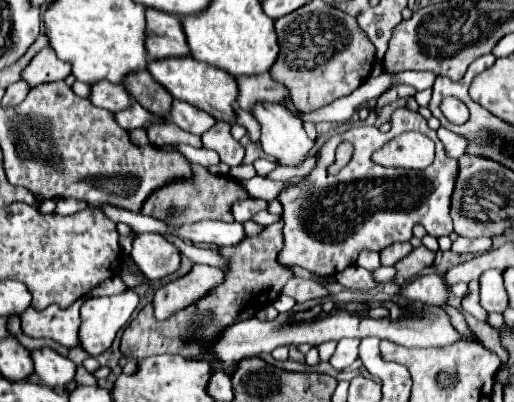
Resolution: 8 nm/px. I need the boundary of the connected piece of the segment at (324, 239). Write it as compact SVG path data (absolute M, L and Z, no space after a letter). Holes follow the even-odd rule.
M397 108L391 118L393 128L383 134L375 126L353 126L341 134L331 136L317 152L317 164L299 184L285 186L277 200L283 206L283 234L285 246L279 252L279 264L293 268L301 266L321 276L333 276L341 270L353 266L359 252L371 250L381 252L393 242L407 242L413 236L413 226L421 224L425 230L439 238L453 232L449 206L451 192L457 178L457 160L449 158L439 142L435 130L431 130L419 112L407 108ZM401 132L421 132L435 142L435 160L425 170L407 168L385 168L371 160L371 154L379 150L385 142L399 136ZM339 142L351 142L355 154L339 174L329 176L327 166L335 162L335 148Z

